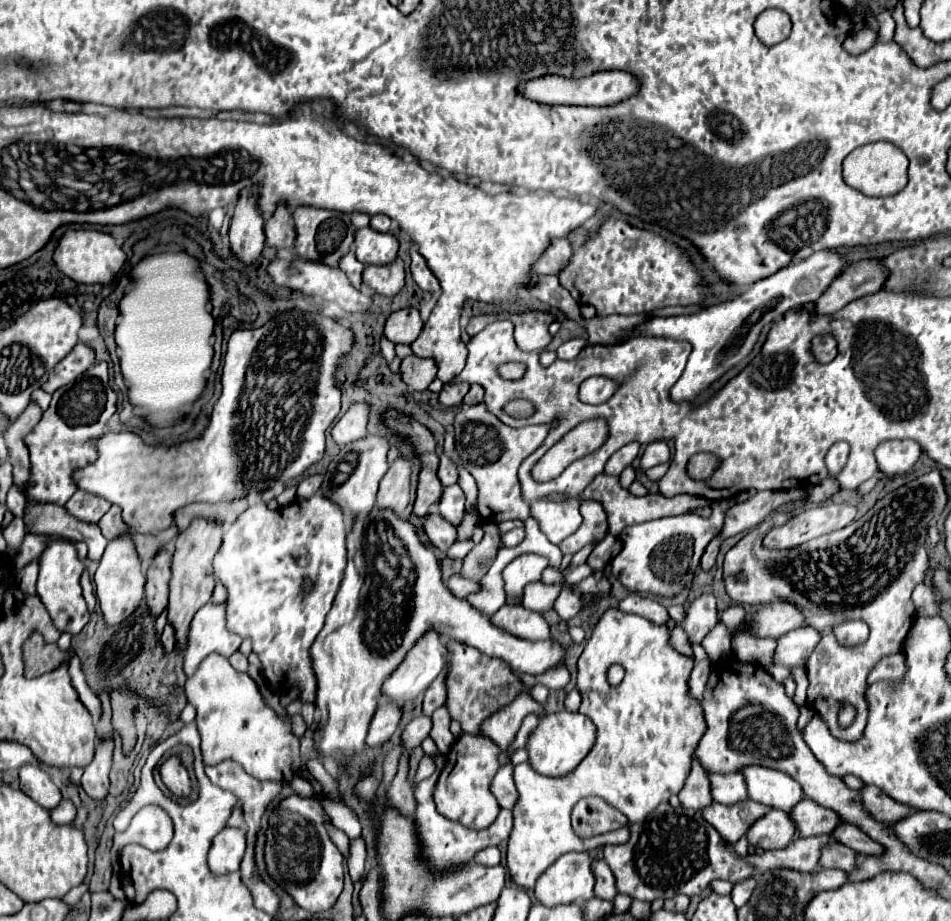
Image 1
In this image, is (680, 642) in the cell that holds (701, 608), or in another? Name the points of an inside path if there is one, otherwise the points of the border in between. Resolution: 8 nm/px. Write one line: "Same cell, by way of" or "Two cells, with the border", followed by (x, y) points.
Two cells, with the border (682, 625), (683, 628), (686, 630), (686, 633), (688, 634), (690, 643), (693, 645)

